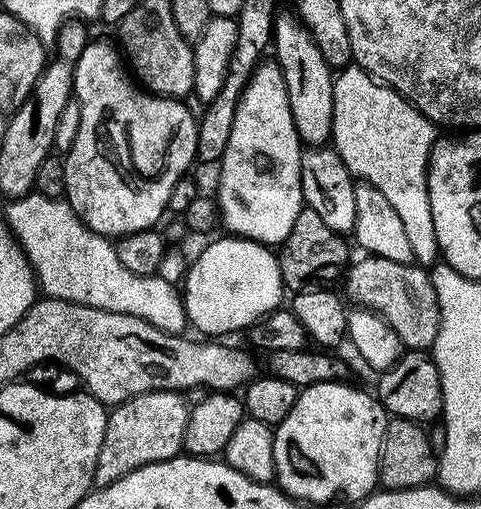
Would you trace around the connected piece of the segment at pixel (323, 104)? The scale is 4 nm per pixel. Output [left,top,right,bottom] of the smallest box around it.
[273,17,333,148]

